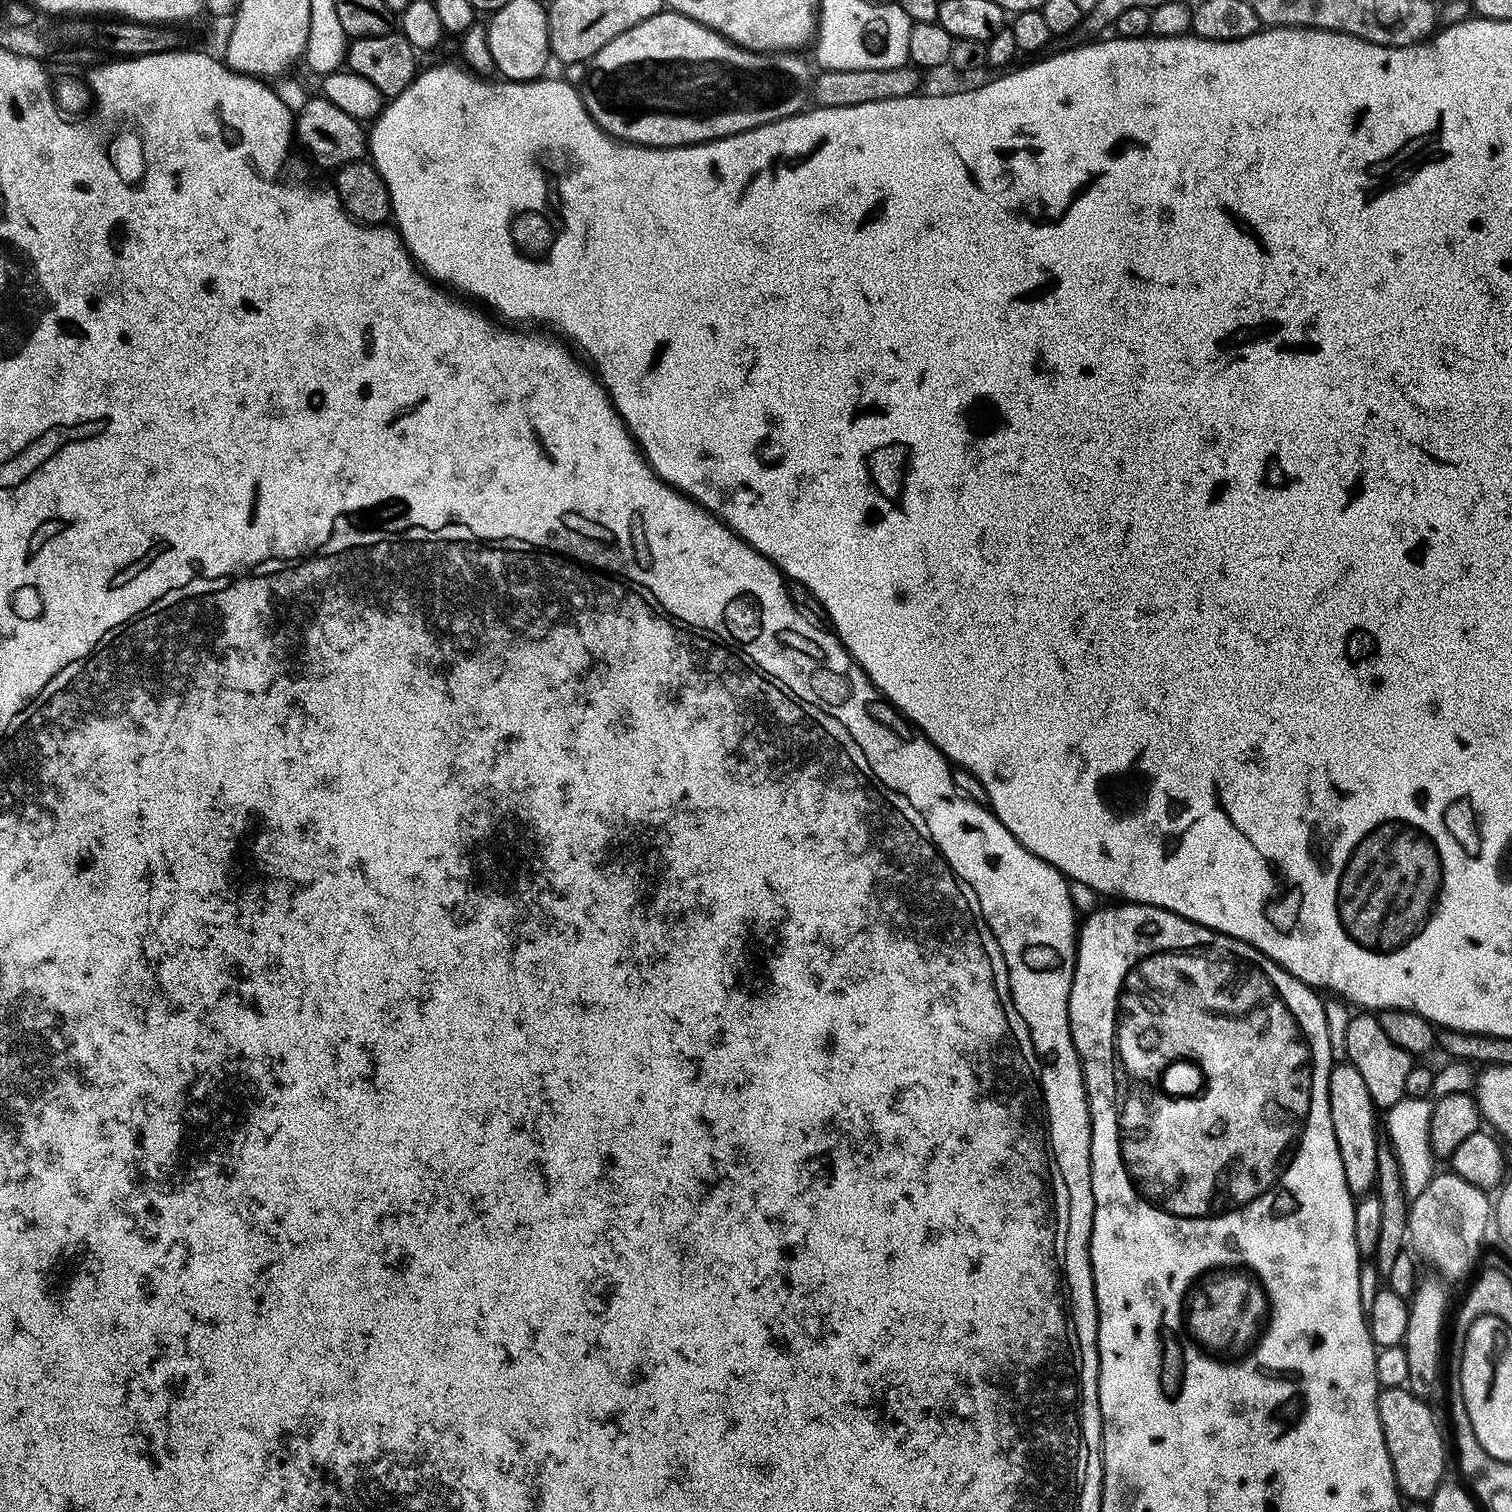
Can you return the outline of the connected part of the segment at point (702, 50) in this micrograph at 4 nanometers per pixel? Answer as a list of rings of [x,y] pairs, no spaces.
[[[665,10],[654,14],[654,18],[646,18],[642,22],[638,22],[638,26],[630,26],[630,30],[618,34],[618,38],[614,38],[610,42],[606,42],[606,46],[602,46],[602,50],[598,50],[598,54],[592,56],[588,65],[586,83],[582,88],[584,105],[603,132],[609,132],[614,139],[624,140],[628,144],[644,144],[648,148],[677,148],[691,144],[704,144],[707,140],[721,140],[739,132],[749,132],[752,128],[760,128],[764,124],[805,111],[806,105],[813,95],[814,68],[811,63],[808,65],[800,56],[803,55],[796,52],[751,52],[730,42],[722,34],[694,22],[694,18],[686,18],[677,12]]]

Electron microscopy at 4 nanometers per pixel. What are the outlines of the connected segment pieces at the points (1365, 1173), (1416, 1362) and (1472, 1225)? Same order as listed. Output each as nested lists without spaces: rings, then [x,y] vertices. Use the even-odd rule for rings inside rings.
[[[1333,1063],[1328,1075],[1328,1101],[1330,1122],[1334,1122],[1334,1138],[1338,1142],[1338,1154],[1342,1158],[1342,1170],[1346,1174],[1346,1186],[1353,1197],[1367,1196],[1376,1186],[1380,1140],[1376,1132],[1378,1109],[1366,1088],[1366,1078],[1362,1078],[1352,1063]]]
[[[1440,1278],[1436,1280],[1422,1279],[1415,1285],[1415,1291],[1410,1297],[1410,1307],[1408,1313],[1410,1314],[1410,1326],[1406,1330],[1406,1338],[1403,1345],[1406,1350],[1406,1359],[1410,1366],[1410,1378],[1408,1379],[1406,1387],[1411,1390],[1414,1395],[1421,1398],[1431,1397],[1431,1392],[1435,1390],[1440,1384],[1440,1372],[1442,1376],[1442,1366],[1440,1370],[1440,1363],[1442,1365],[1446,1360],[1446,1332],[1444,1336],[1444,1311],[1448,1308],[1448,1292],[1444,1289],[1445,1281]]]
[[[1437,1173],[1425,1190],[1411,1199],[1407,1211],[1407,1237],[1413,1255],[1434,1266],[1447,1281],[1464,1279],[1480,1250],[1486,1224],[1492,1218],[1489,1195],[1456,1173]]]

